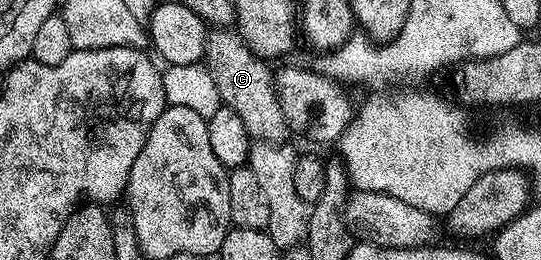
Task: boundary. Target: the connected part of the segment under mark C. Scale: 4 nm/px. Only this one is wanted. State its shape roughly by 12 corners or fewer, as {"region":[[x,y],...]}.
{"region":[[231,28],[203,62],[252,140],[288,141],[272,67]]}

